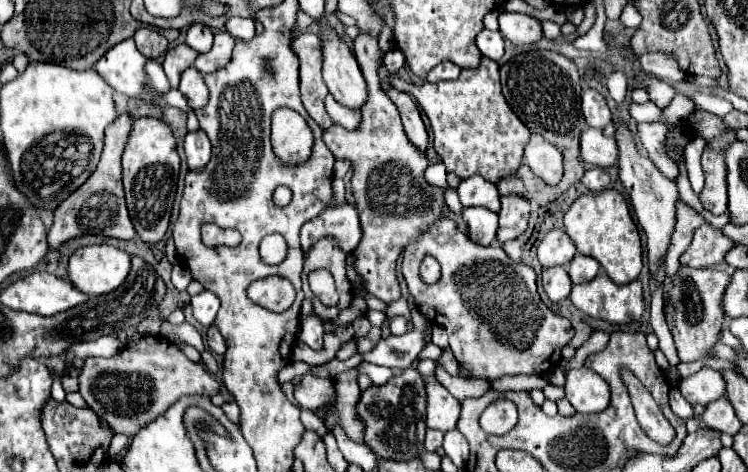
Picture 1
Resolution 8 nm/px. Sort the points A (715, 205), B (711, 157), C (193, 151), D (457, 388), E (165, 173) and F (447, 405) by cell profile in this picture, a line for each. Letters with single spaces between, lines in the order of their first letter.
A B
C
D
E
F

